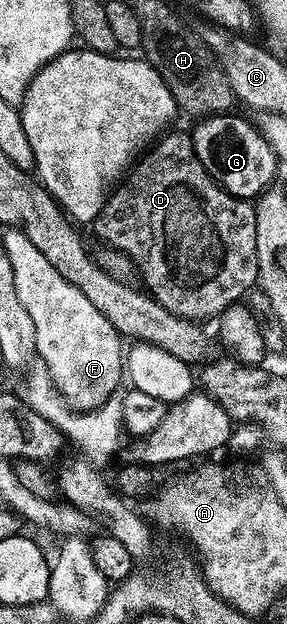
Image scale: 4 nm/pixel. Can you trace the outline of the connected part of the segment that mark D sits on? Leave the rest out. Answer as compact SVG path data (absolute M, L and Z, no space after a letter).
M170 131L164 138L158 139L140 157L139 163L128 173L127 179L110 195L101 216L95 222L97 236L105 244L113 247L114 253L128 258L141 271L141 276L145 279L144 287L150 296L157 300L159 304L166 308L171 314L177 315L181 319L196 322L203 320L216 321L228 308L234 304L244 301L251 292L258 287L261 271L259 270L259 258L257 257L257 210L248 200L237 200L230 192L224 192L221 187L207 174L203 162L195 154L192 135L188 131Z

